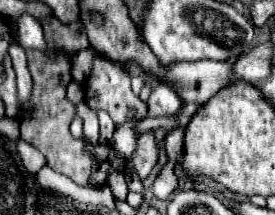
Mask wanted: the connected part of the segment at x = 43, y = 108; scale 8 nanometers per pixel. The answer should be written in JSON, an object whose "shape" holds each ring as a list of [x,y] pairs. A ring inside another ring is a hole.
{"shape":[[[55,16],[41,20],[41,26],[43,26],[43,32],[45,32],[47,52],[27,50],[29,70],[31,70],[31,76],[33,76],[33,92],[31,92],[31,98],[29,98],[29,110],[23,112],[23,140],[29,142],[31,146],[35,146],[39,152],[43,152],[49,168],[69,176],[79,186],[105,184],[107,174],[111,170],[123,170],[123,168],[131,168],[131,170],[135,170],[135,174],[141,180],[147,180],[149,172],[153,170],[153,166],[159,160],[159,146],[157,146],[153,132],[145,132],[145,134],[139,136],[141,152],[137,152],[137,156],[133,156],[133,160],[121,160],[121,156],[117,156],[117,152],[113,152],[109,148],[109,144],[93,146],[85,140],[75,140],[71,136],[69,124],[75,116],[75,106],[71,102],[67,102],[65,88],[71,82],[71,60],[73,60],[73,56],[79,50],[87,48],[89,42],[87,42],[85,34],[69,34],[69,24],[59,22]]]}

